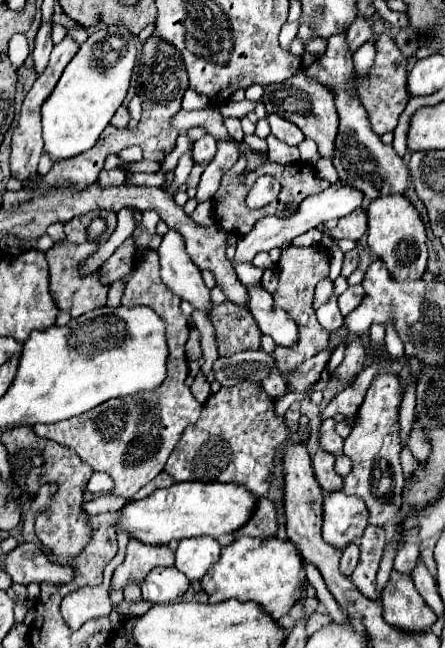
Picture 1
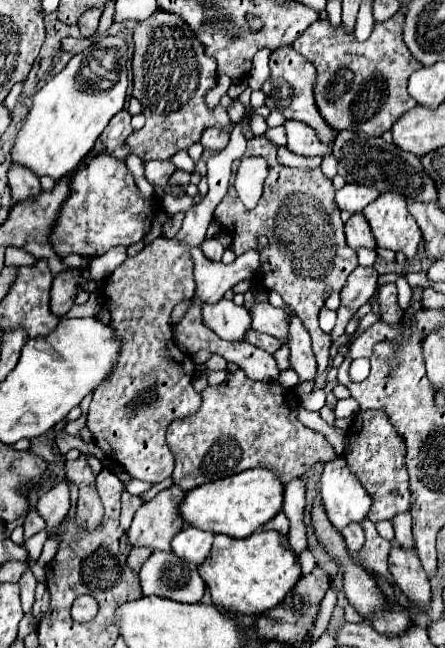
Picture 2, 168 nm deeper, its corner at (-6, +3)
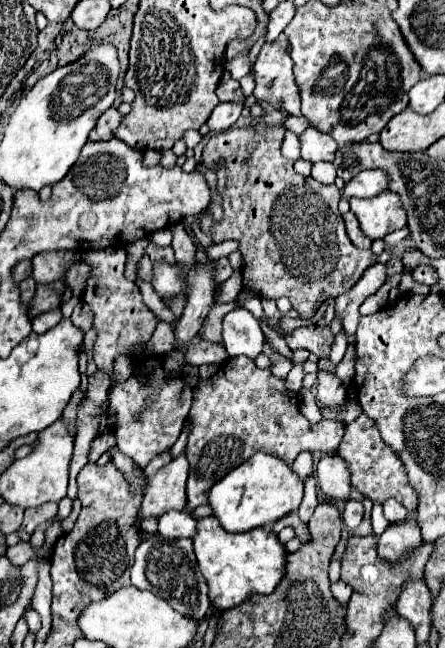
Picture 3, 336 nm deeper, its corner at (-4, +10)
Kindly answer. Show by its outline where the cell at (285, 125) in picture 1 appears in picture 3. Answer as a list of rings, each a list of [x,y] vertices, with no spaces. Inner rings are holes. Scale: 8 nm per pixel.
[[[308,126],[300,136],[300,148],[302,148],[302,158],[310,162],[332,162],[334,152],[336,152],[336,142],[332,136],[316,132],[316,128]]]

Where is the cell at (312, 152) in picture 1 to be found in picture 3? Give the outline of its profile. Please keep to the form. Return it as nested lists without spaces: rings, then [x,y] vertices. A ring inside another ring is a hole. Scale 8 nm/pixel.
[[[316,162],[312,166],[312,176],[318,180],[318,182],[324,182],[324,184],[330,184],[334,182],[336,178],[336,166],[332,162]]]

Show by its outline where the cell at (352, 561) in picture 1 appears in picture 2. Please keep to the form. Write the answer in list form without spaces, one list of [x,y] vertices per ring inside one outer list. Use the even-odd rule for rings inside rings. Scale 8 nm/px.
[[[350,523],[346,529],[342,529],[342,537],[350,549],[350,553],[356,553],[364,545],[364,531],[360,523]]]

